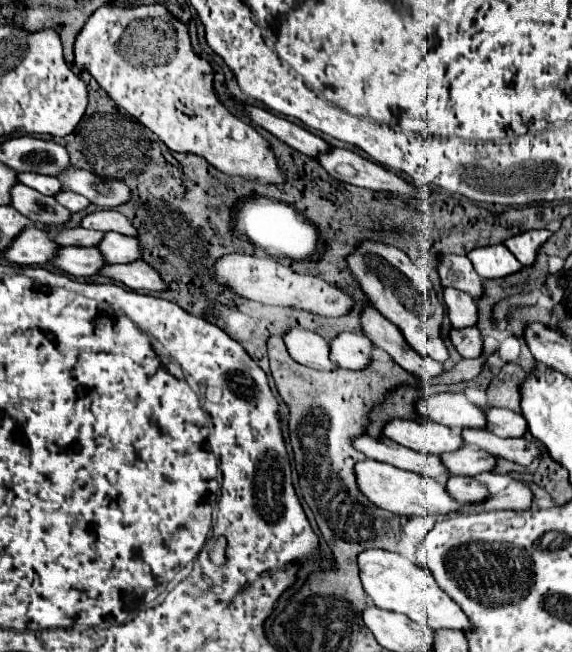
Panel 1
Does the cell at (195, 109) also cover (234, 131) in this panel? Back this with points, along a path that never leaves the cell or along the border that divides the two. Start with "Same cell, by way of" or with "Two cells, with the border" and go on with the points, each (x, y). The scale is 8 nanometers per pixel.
Same cell, by way of (211, 122), (220, 133), (225, 128), (232, 121), (236, 131)

